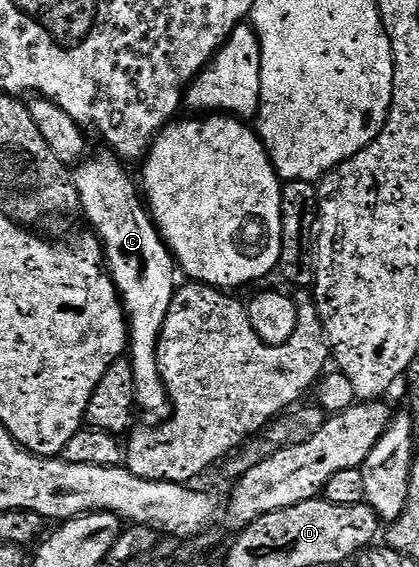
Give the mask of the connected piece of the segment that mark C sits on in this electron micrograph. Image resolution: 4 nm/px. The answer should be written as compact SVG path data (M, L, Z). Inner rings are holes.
M106 152L83 159L72 179L78 191L80 212L90 219L91 226L95 228L91 229L102 242L105 263L126 310L128 359L132 366L132 378L136 378L137 407L141 411L143 408L154 419L151 421L162 422L171 415L172 405L158 369L158 339L176 291L176 261L147 205L140 199L139 185L130 181L126 173L127 165Z

